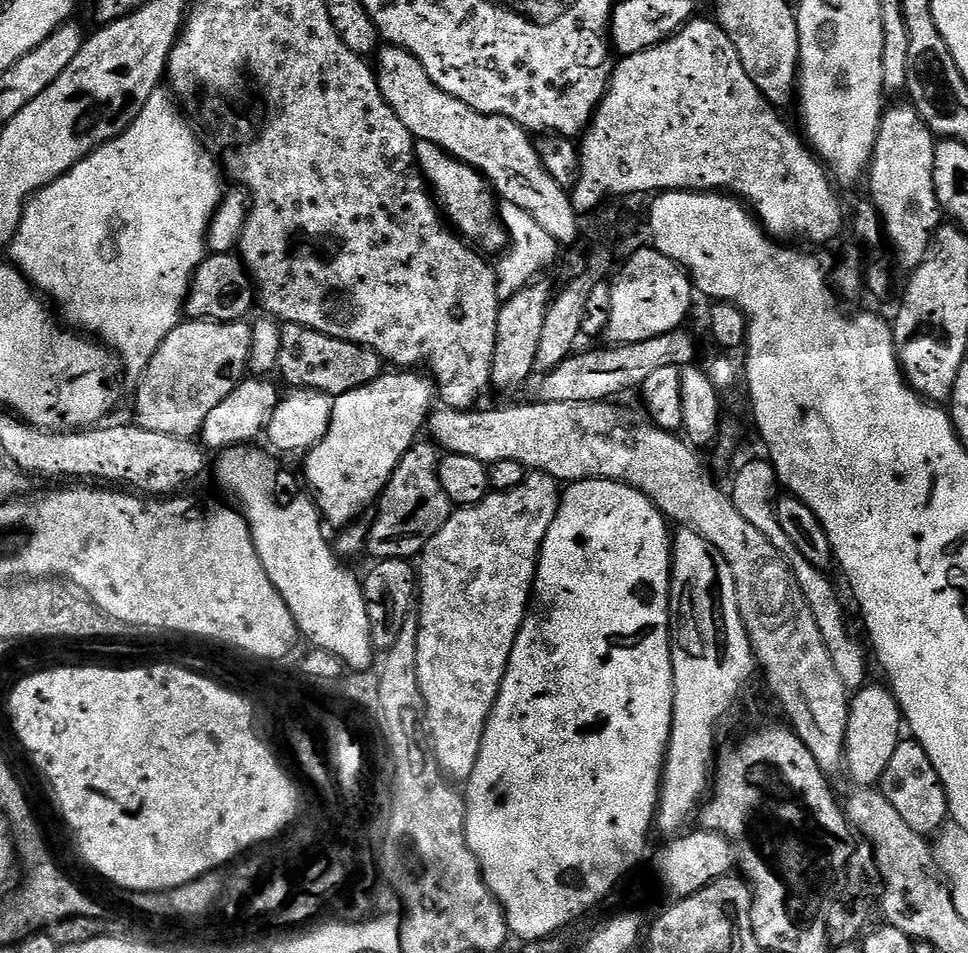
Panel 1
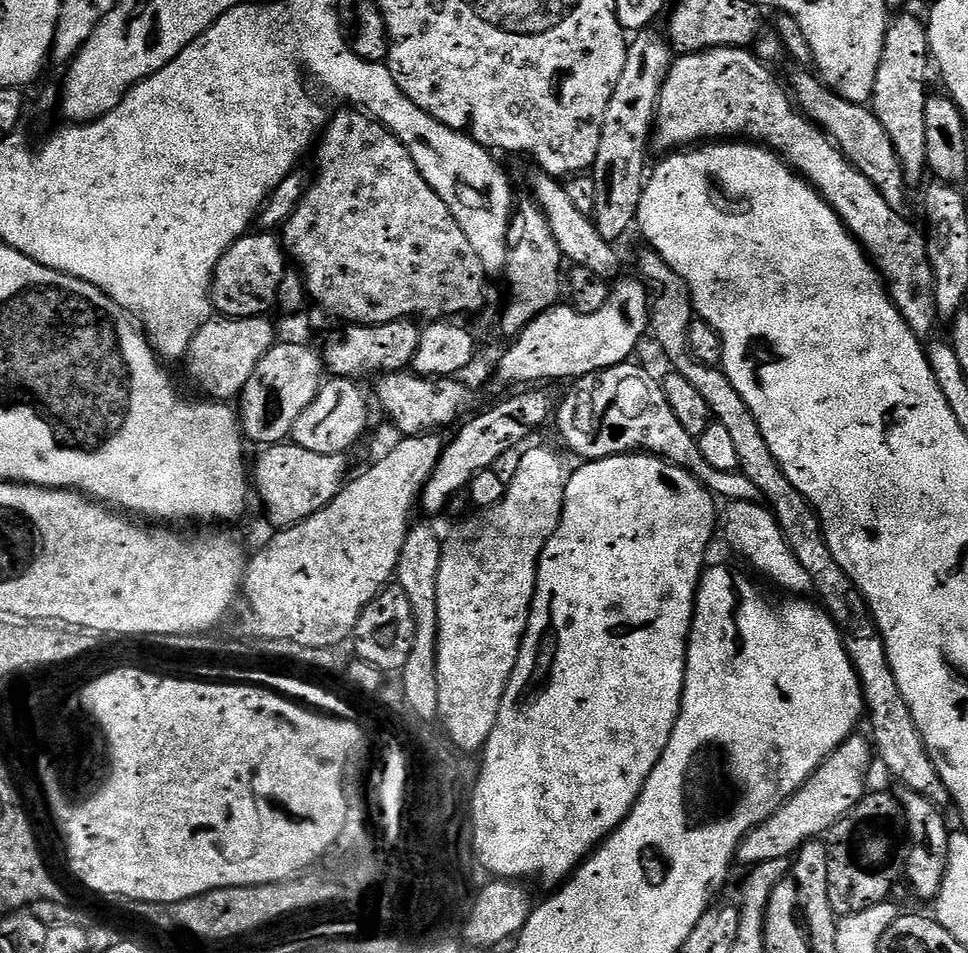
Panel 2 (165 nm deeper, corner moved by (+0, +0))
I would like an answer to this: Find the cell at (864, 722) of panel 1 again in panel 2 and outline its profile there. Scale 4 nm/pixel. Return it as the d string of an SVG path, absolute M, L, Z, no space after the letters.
M853 734L847 736L830 755L818 766L818 770L799 790L787 800L778 811L762 823L755 824L742 838L739 848L736 850L736 860L739 863L755 866L762 862L774 862L775 860L788 860L795 857L803 844L815 841L828 833L855 804L866 795L868 784L868 771L874 764L874 748L867 735Z

